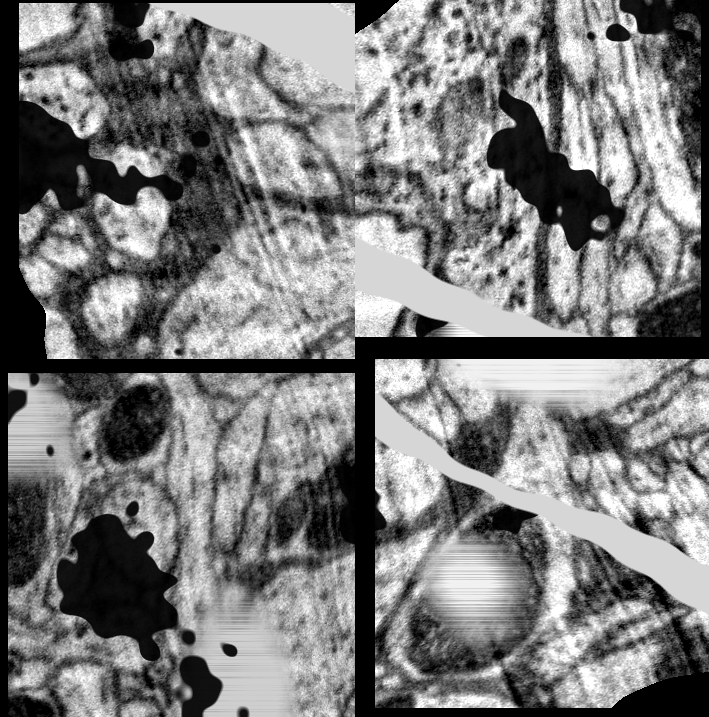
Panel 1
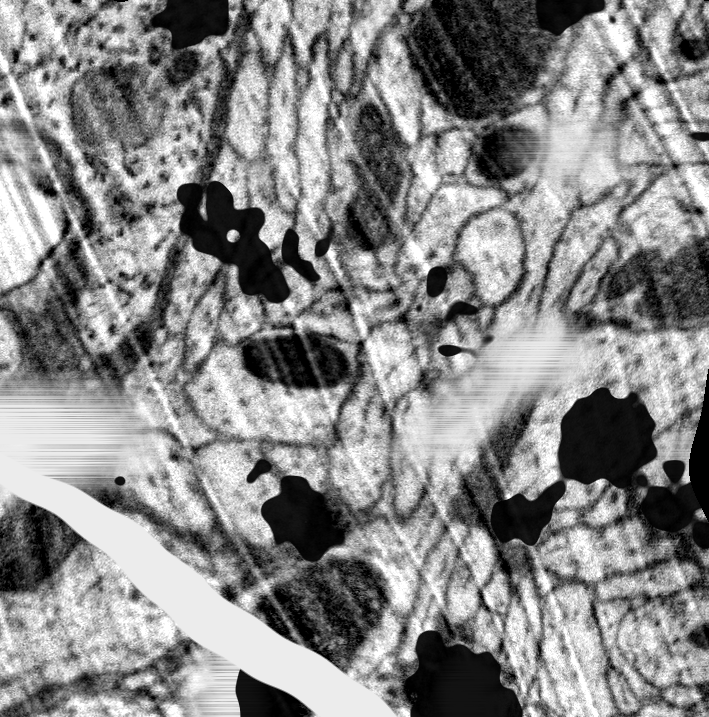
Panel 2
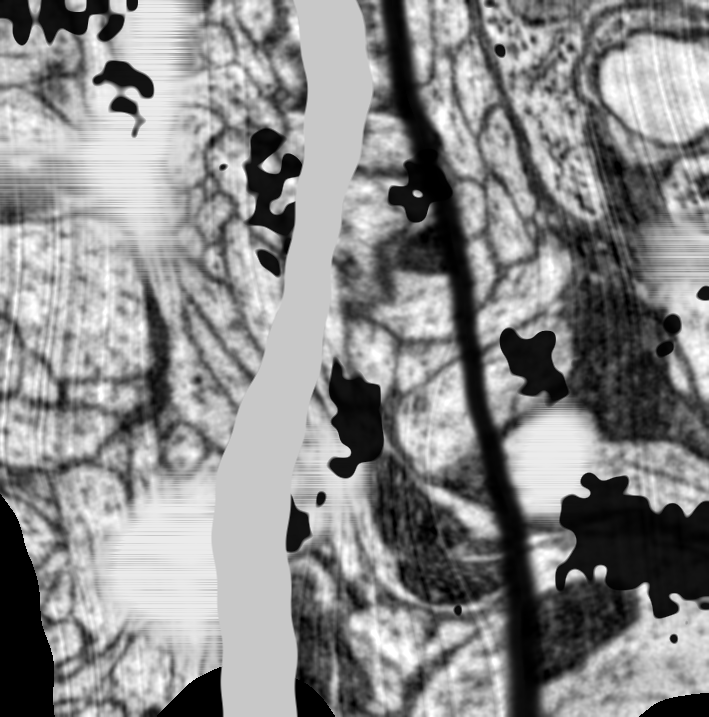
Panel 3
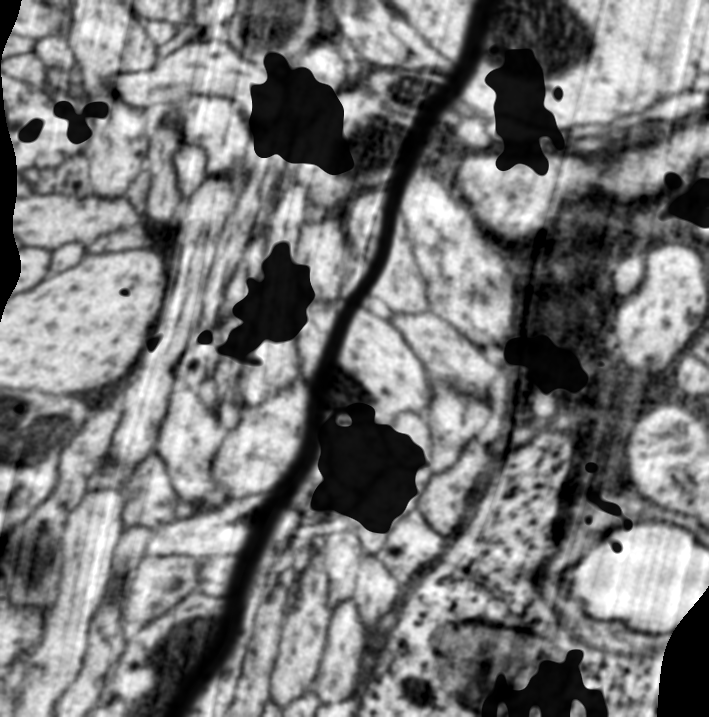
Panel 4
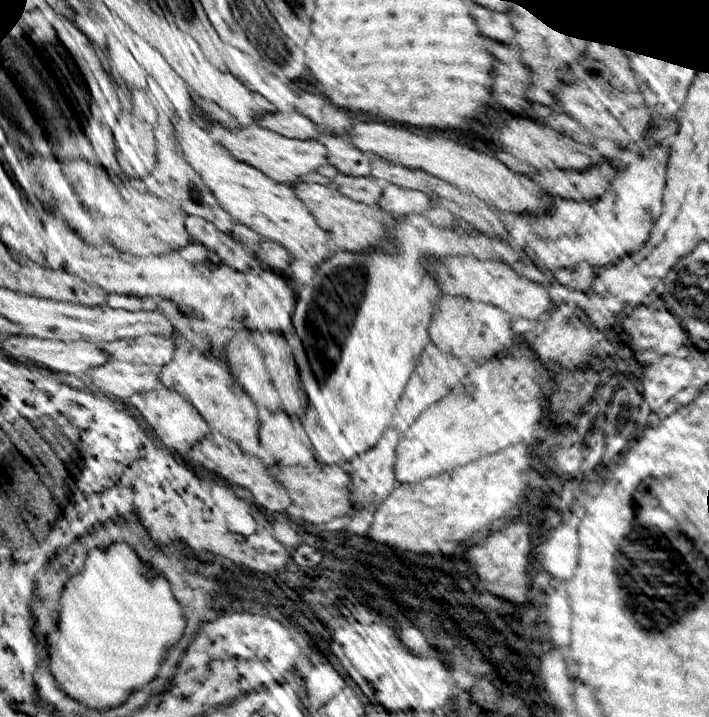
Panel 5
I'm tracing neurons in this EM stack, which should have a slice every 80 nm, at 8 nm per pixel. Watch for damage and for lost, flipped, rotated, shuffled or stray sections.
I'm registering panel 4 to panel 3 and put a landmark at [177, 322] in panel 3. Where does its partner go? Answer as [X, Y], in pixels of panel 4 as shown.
[202, 281]

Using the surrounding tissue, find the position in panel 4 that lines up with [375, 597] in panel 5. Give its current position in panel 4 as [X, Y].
[574, 320]

